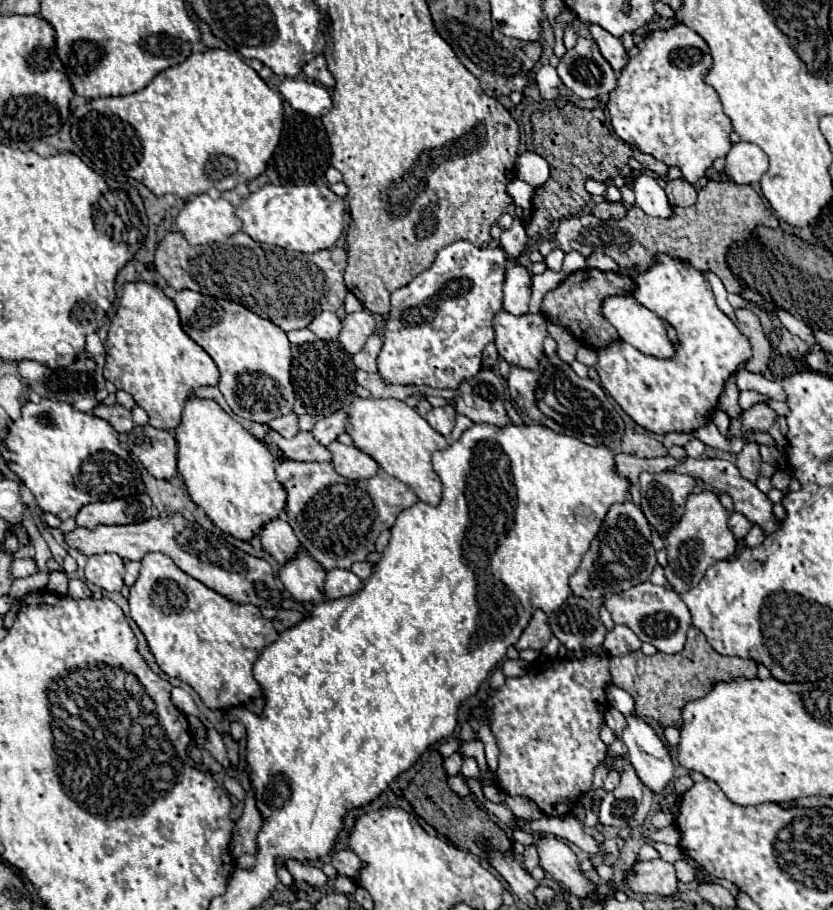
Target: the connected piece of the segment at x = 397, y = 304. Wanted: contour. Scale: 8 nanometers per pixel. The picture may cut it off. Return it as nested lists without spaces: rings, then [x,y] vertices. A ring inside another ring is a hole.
[[[456,241],[442,247],[430,269],[416,275],[406,287],[392,293],[390,319],[384,329],[384,345],[378,355],[378,373],[388,385],[428,385],[454,389],[474,377],[482,367],[482,351],[494,341],[494,315],[502,309],[502,283],[508,257],[502,247],[476,247]]]

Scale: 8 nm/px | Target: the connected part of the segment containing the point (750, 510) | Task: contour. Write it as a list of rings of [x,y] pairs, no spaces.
[[[686,457],[684,463],[676,465],[674,469],[668,469],[668,471],[690,475],[694,479],[702,479],[706,485],[714,487],[716,491],[728,493],[734,499],[734,511],[742,513],[752,525],[758,525],[764,535],[770,535],[770,533],[774,533],[780,527],[780,521],[776,521],[774,511],[772,511],[772,501],[754,483],[742,479],[742,475],[738,473],[738,469],[736,469],[734,463],[730,463],[726,459],[692,459],[692,457]]]

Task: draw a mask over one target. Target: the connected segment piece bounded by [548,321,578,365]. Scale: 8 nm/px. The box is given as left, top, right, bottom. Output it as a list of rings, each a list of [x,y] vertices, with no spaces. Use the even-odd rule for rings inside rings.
[[[548,321],[548,333],[556,339],[558,343],[558,357],[564,361],[564,363],[572,363],[574,357],[576,357],[576,349],[578,349],[578,341],[572,337],[572,333],[564,327],[558,327],[554,323]]]

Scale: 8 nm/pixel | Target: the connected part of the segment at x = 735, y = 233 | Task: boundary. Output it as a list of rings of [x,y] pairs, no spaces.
[[[708,181],[702,189],[698,189],[698,199],[692,207],[676,207],[674,215],[668,219],[650,217],[640,207],[632,207],[626,217],[618,221],[602,221],[594,215],[564,219],[560,221],[554,239],[540,245],[540,253],[546,257],[554,247],[562,247],[564,253],[578,251],[582,257],[586,257],[598,251],[612,257],[620,265],[620,273],[628,275],[628,267],[638,265],[644,271],[650,267],[654,255],[664,251],[690,263],[694,269],[714,271],[730,293],[740,293],[742,285],[738,279],[734,279],[726,265],[726,251],[734,241],[750,237],[752,229],[759,225],[777,228],[779,220],[750,185],[736,185],[734,181]]]

